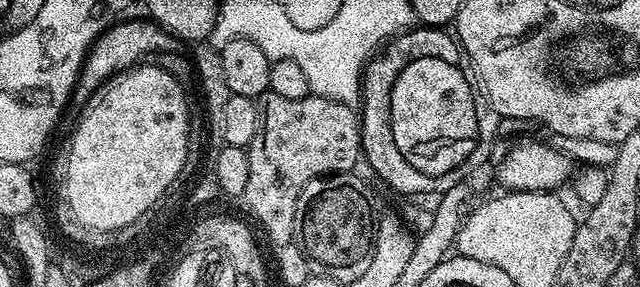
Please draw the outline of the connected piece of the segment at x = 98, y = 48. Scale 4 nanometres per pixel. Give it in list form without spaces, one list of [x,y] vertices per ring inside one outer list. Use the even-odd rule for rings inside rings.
[[[116,20],[114,25],[100,33],[99,38],[91,44],[91,50],[87,52],[87,57],[79,68],[79,78],[75,80],[75,87],[71,91],[70,99],[67,100],[67,108],[59,118],[57,129],[60,134],[63,132],[64,135],[70,135],[75,132],[75,124],[79,122],[79,116],[83,114],[83,109],[89,103],[91,96],[118,73],[126,73],[144,59],[154,58],[151,57],[154,53],[175,53],[181,47],[179,38],[152,20],[127,20]]]

